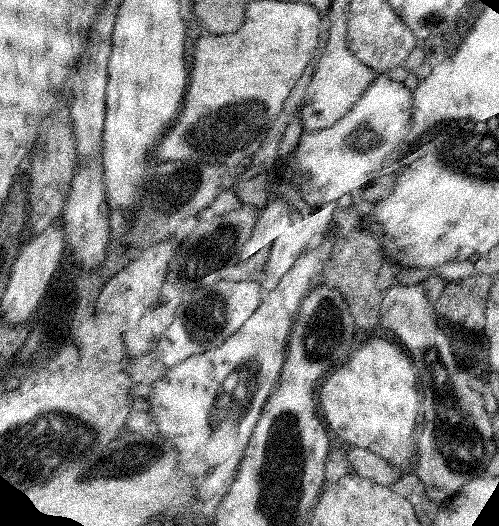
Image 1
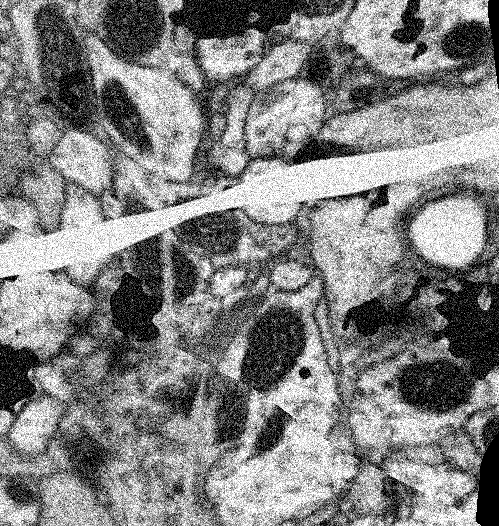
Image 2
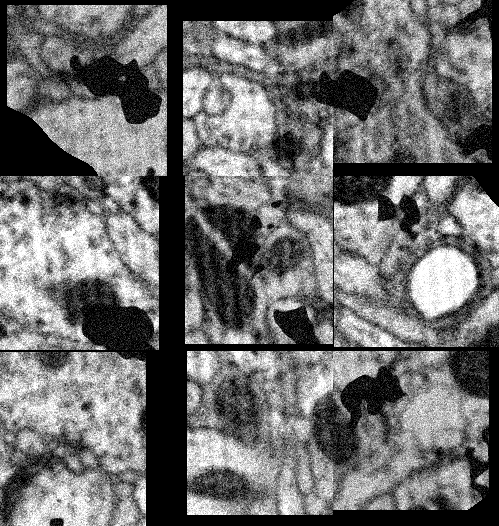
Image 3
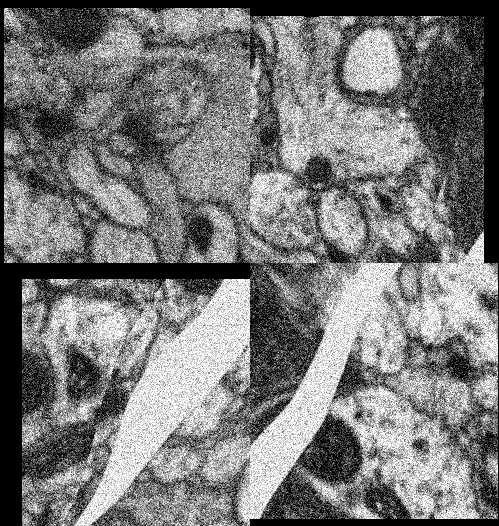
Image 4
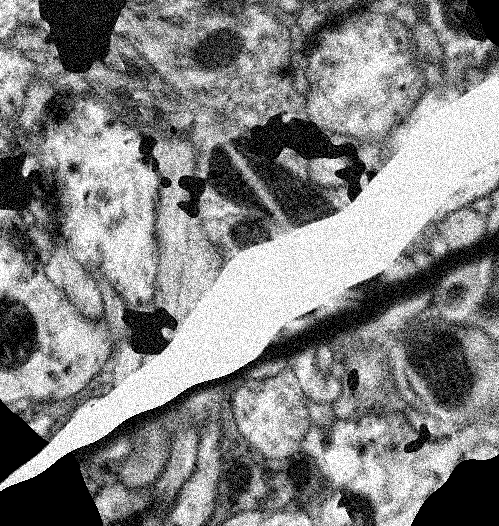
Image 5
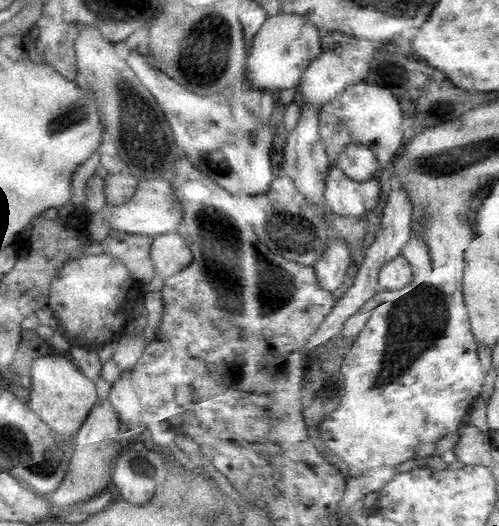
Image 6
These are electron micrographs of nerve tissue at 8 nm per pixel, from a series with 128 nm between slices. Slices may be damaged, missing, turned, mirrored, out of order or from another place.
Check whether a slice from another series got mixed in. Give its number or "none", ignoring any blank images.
1

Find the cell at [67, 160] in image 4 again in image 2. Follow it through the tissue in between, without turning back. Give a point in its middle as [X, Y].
[36, 422]

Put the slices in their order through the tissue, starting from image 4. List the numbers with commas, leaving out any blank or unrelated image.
4, 2, 6, 3, 5

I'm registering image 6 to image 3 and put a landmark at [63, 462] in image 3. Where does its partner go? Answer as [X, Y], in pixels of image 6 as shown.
[128, 326]

